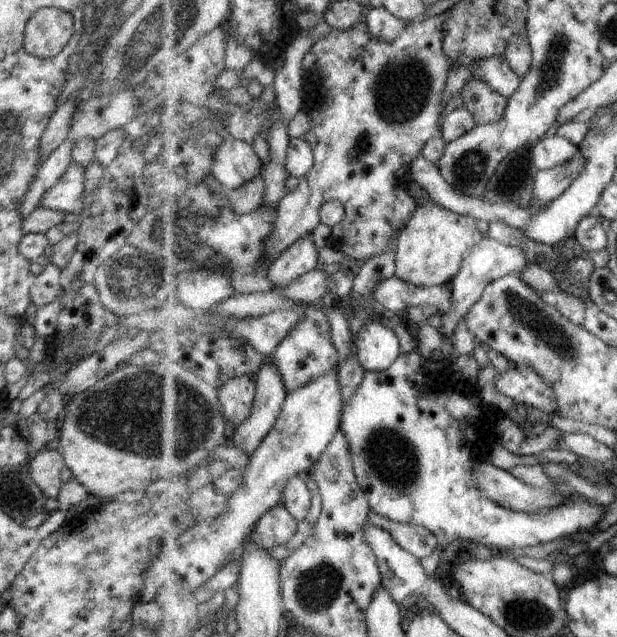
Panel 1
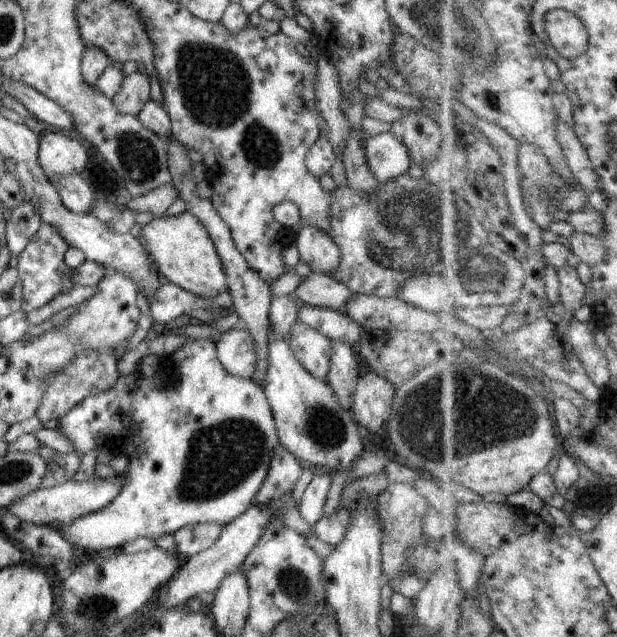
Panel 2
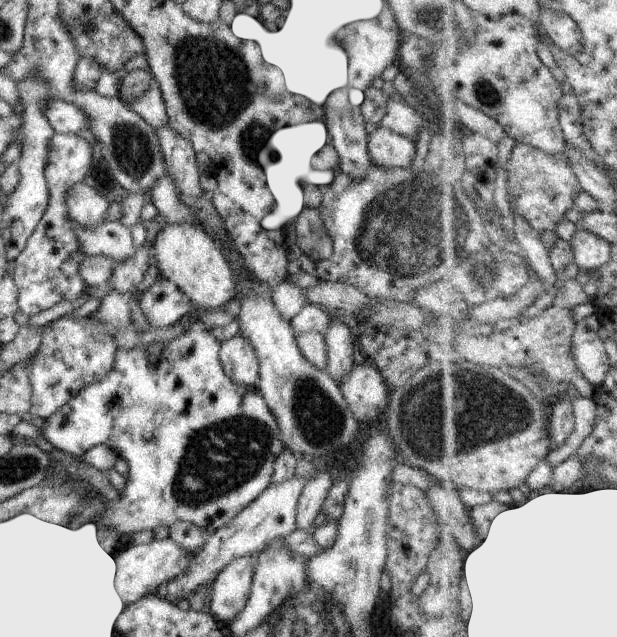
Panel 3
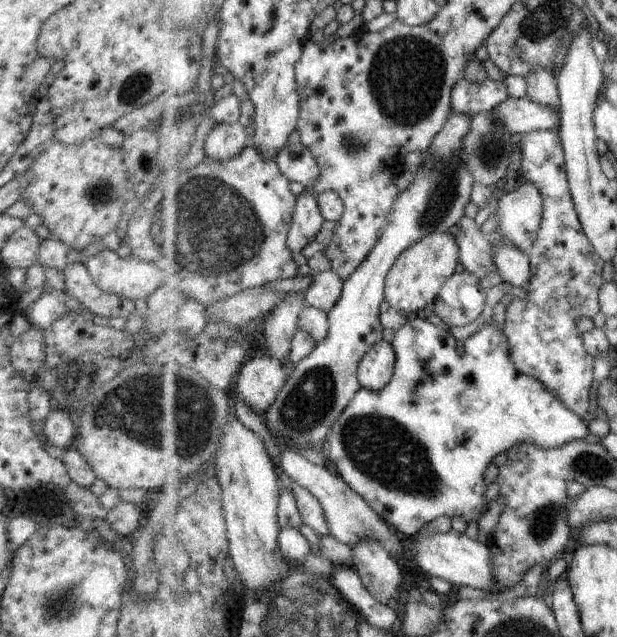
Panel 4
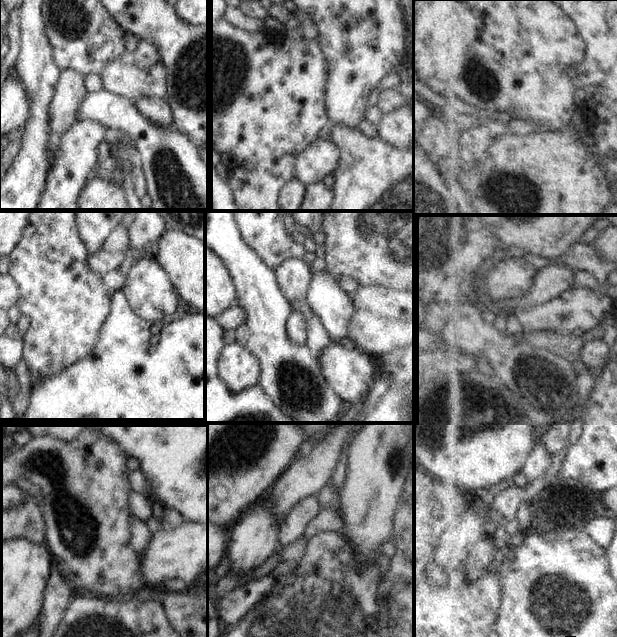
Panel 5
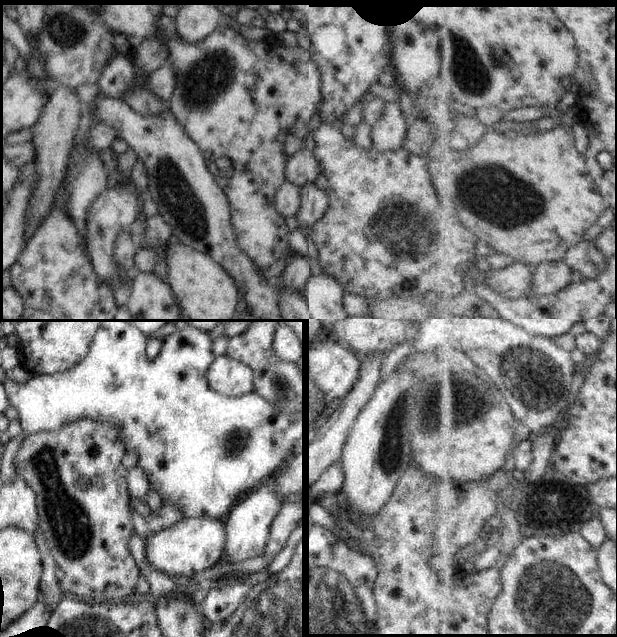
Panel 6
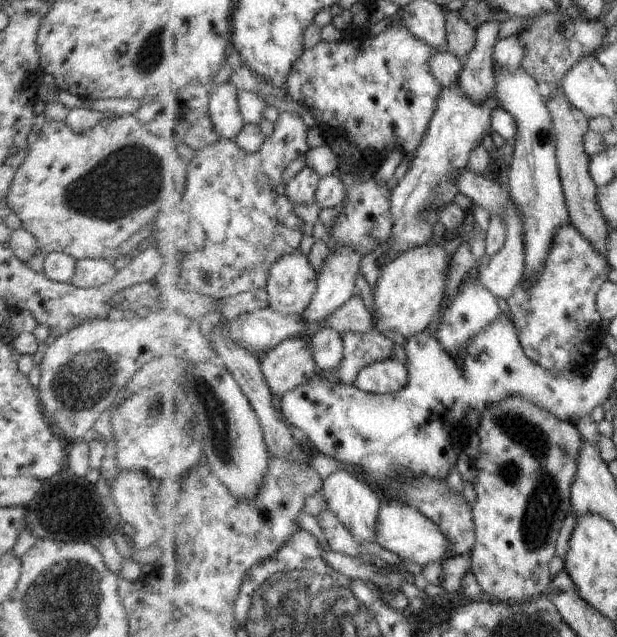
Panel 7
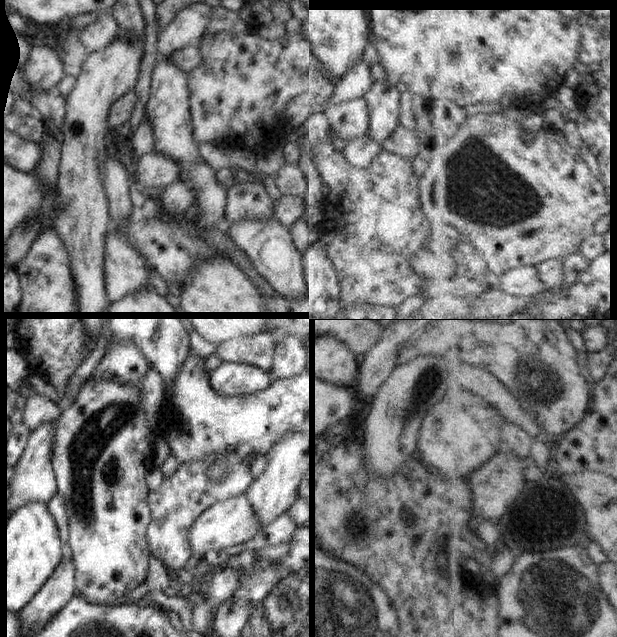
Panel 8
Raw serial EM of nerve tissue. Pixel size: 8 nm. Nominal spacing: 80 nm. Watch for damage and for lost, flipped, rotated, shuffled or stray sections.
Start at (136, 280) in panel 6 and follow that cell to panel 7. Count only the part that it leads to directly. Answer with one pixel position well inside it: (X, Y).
(474, 306)

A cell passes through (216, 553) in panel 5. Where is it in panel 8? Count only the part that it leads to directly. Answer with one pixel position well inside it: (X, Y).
(232, 522)

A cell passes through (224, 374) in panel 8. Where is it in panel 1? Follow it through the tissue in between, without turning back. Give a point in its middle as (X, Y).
(376, 346)

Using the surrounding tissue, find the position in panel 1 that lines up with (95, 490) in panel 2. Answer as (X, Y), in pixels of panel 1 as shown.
(521, 490)

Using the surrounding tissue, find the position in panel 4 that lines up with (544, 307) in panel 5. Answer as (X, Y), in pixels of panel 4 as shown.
(79, 303)

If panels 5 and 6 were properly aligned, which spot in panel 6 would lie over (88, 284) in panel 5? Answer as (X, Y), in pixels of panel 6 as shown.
(93, 295)

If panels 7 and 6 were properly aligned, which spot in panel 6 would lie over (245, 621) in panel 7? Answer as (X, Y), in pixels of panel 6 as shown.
(369, 618)

